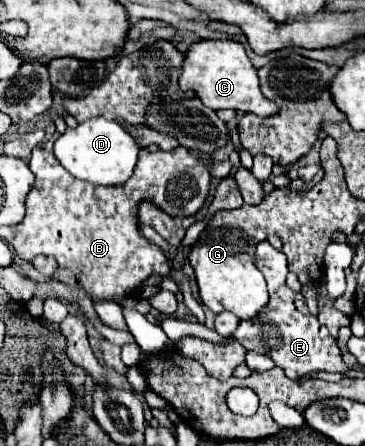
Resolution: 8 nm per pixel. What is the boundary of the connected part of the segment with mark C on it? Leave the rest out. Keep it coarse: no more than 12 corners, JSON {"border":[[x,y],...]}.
{"border":[[233,39],[185,53],[179,87],[213,111],[271,117],[257,69]]}

